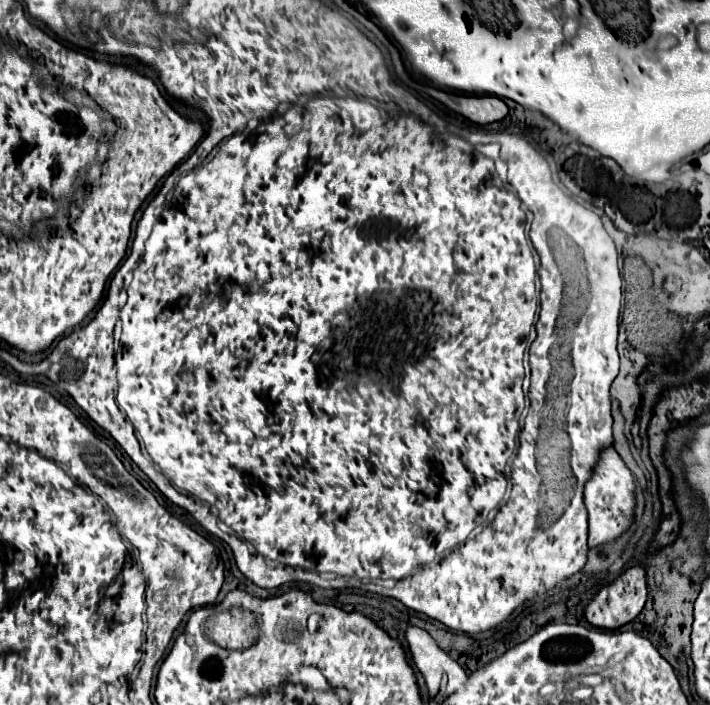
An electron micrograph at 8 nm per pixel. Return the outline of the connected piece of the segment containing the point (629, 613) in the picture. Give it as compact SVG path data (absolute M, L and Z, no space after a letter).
M634 566L594 596L584 608L586 620L600 628L620 628L640 614L646 596L646 572L642 566Z

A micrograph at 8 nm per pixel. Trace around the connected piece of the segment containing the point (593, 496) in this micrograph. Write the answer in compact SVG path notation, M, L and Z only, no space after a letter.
M614 448L604 450L598 460L598 466L584 490L584 502L588 508L588 522L590 522L590 530L588 530L590 532L590 536L588 536L590 548L596 548L606 542L614 542L630 528L630 524L634 522L634 508L636 508L634 490L636 490L634 474L622 462L618 452Z

